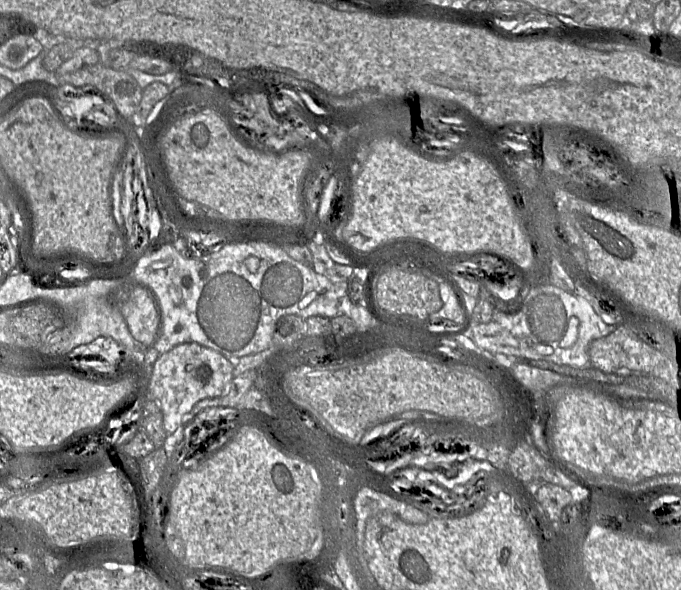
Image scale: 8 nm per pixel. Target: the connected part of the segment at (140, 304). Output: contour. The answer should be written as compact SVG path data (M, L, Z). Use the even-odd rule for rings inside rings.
M137 289L133 299L119 305L119 310L134 340L141 346L151 347L156 336L157 319L147 293Z

